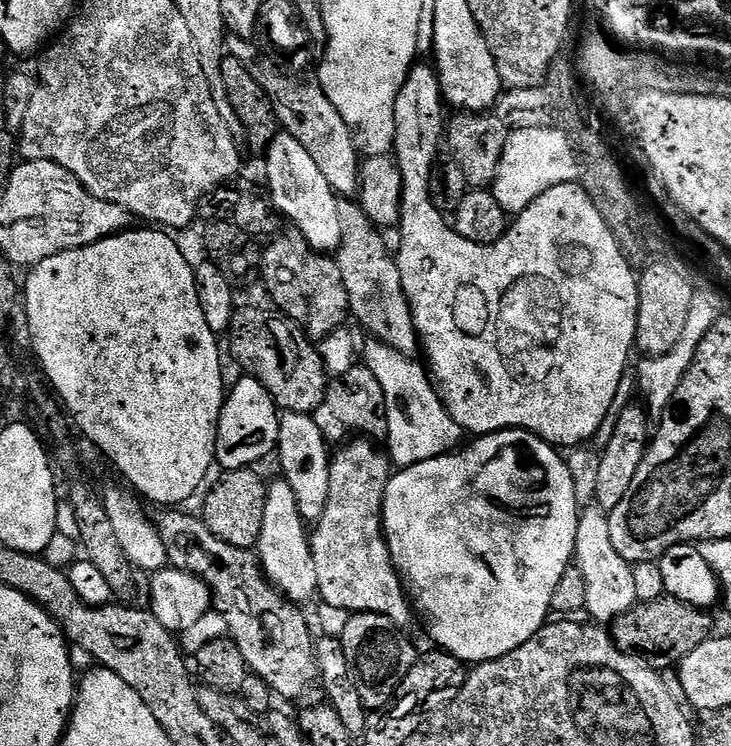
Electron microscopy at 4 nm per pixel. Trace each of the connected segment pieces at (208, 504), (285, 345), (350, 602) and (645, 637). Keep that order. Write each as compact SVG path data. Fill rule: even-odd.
M255 467L221 471L216 481L203 493L204 512L202 519L210 534L222 538L230 546L255 549L262 534L262 518L266 515L268 484L256 473Z
M237 307L226 333L227 351L229 348L233 358L244 367L243 371L266 389L277 409L315 413L330 383L328 371L324 368L317 345L304 338L299 348L292 337L289 321L276 316L271 316L264 308Z
M352 438L335 449L330 460L330 498L322 518L315 521L310 532L314 570L318 570L318 596L332 608L345 608L345 613L373 612L390 618L398 627L407 629L414 617L414 609L405 593L400 573L397 572L388 549L388 539L382 527L384 491L394 468L389 457L380 453L368 438Z
M667 594L656 600L637 603L636 607L616 617L610 628L612 641L624 652L639 654L657 670L675 669L690 650L698 650L702 642L712 639L711 611L695 608ZM613 627L613 628L612 628Z

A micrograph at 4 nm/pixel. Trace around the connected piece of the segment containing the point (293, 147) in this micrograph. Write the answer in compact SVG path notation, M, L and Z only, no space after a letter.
M277 131L266 149L268 157L264 160L264 172L268 175L267 195L272 205L291 227L297 228L310 242L310 246L321 254L332 254L342 242L341 201L337 192L326 182L326 174L318 170L318 162L310 158L310 150L298 142L290 133Z

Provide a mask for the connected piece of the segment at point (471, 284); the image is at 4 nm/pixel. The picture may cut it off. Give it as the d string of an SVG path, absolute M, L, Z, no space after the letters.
M417 62L413 64L411 70L408 71L408 77L403 86L400 87L400 93L396 99L396 105L394 106L394 122L396 123L396 142L394 145L394 159L396 165L400 167L400 173L402 174L402 186L404 187L404 198L402 201L402 213L400 215L400 222L398 225L398 231L401 232L404 237L400 240L400 252L395 253L396 265L398 270L402 274L402 288L406 290L406 298L408 299L408 305L412 308L414 314L414 326L416 332L420 335L420 342L422 345L422 352L428 355L426 359L427 367L430 369L430 375L439 391L441 400L444 401L445 406L448 408L449 414L454 418L454 422L458 422L458 426L465 433L473 432L473 437L479 438L482 436L488 436L492 432L504 432L507 428L522 428L525 432L533 432L535 436L541 436L547 444L551 444L560 450L571 450L577 446L584 446L589 443L595 437L598 426L602 426L602 422L606 418L606 414L610 414L610 406L614 402L614 394L618 394L618 382L622 382L622 374L630 367L630 361L628 360L634 353L636 348L636 327L638 326L638 294L640 293L640 282L638 279L638 272L635 268L633 261L627 260L624 256L624 251L620 249L620 243L617 242L616 236L612 233L612 230L606 218L602 216L596 203L590 198L590 194L585 190L579 183L575 184L563 184L562 186L554 186L550 190L546 190L546 194L542 194L535 200L522 213L519 213L511 221L508 233L503 236L498 242L493 244L475 244L470 242L466 238L462 238L456 233L455 227L451 223L448 224L446 221L445 213L439 212L438 209L432 204L432 195L430 194L430 178L432 177L433 168L437 167L438 159L436 155L439 154L440 148L442 152L442 141L446 136L446 115L444 116L444 108L446 109L446 101L442 90L440 89L440 79L436 73L435 67L431 63L423 64L423 62Z

